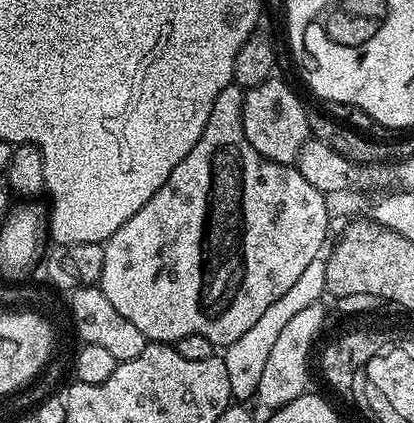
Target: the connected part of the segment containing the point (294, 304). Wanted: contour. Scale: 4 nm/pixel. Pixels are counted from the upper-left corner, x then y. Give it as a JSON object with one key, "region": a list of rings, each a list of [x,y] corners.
{"region":[[[313,260],[311,266],[304,268],[298,280],[283,293],[283,298],[271,302],[271,306],[267,306],[267,311],[240,338],[235,338],[235,342],[227,345],[223,359],[227,366],[227,382],[231,382],[231,397],[234,401],[249,402],[256,397],[259,377],[263,374],[267,358],[271,354],[271,349],[275,347],[280,332],[286,328],[287,322],[291,322],[291,318],[295,318],[295,314],[301,313],[305,307],[322,303],[326,282],[325,260]]]}

